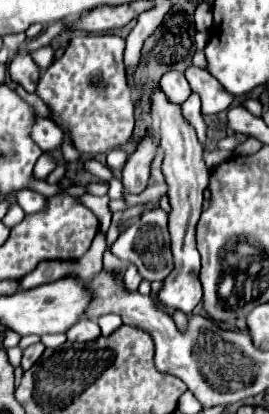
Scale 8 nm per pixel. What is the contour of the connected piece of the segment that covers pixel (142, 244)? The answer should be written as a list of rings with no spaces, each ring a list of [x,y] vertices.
[[[150,209],[146,211],[138,221],[134,221],[112,245],[112,253],[124,261],[130,261],[138,267],[140,275],[148,281],[164,281],[172,267],[174,267],[174,259],[172,259],[172,251],[170,251],[170,235],[168,235],[168,215],[162,209]]]

